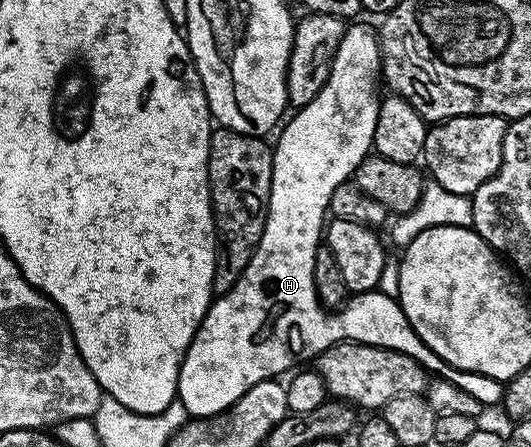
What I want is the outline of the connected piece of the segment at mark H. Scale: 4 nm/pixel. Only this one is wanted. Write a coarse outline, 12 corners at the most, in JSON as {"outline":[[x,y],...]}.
{"outline":[[347,25],[273,143],[264,236],[211,301],[176,398],[211,418],[338,342],[415,356],[379,289],[312,280],[374,145],[382,53]]}

